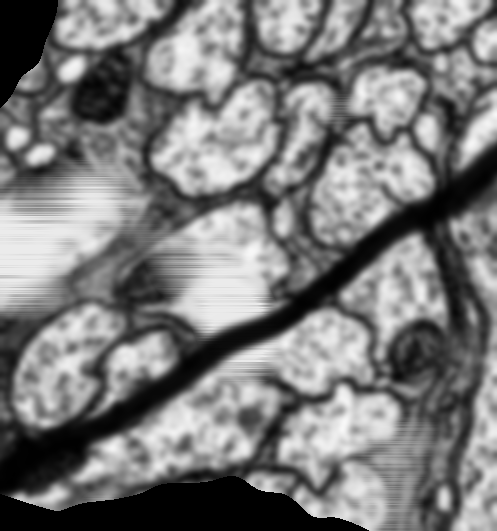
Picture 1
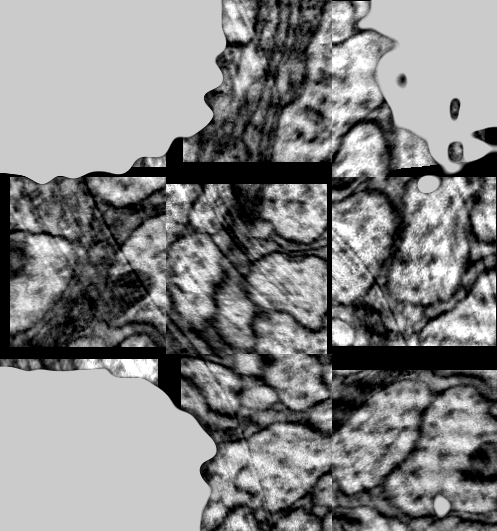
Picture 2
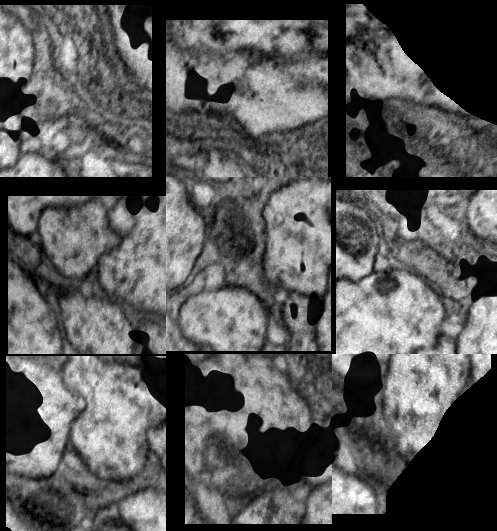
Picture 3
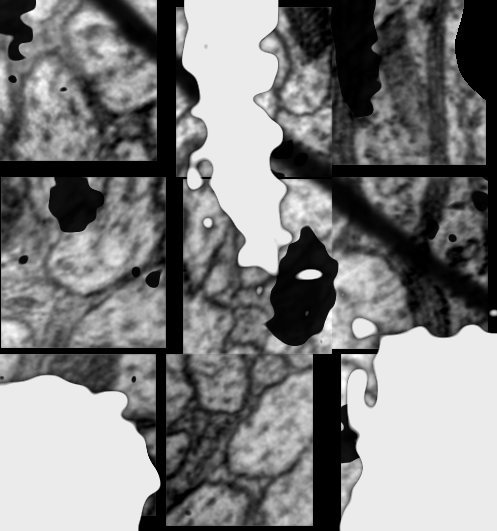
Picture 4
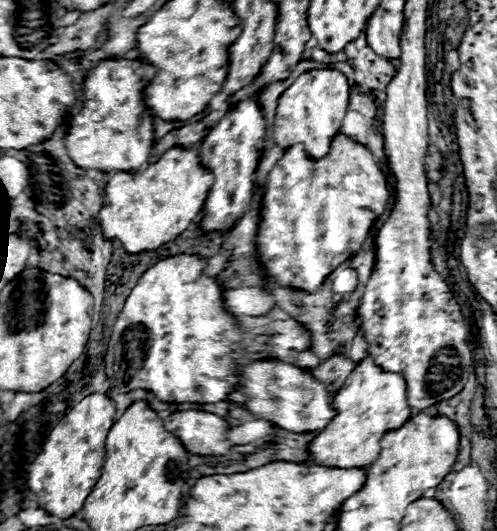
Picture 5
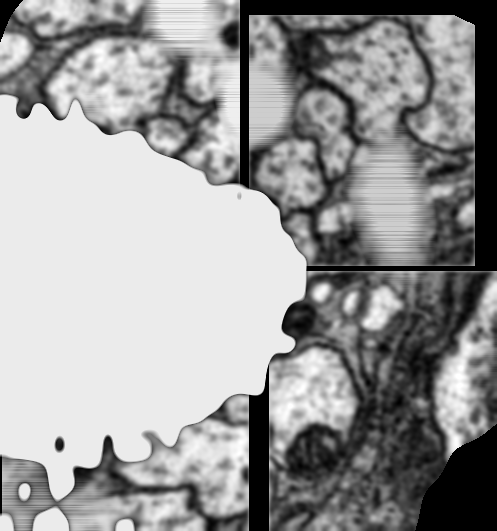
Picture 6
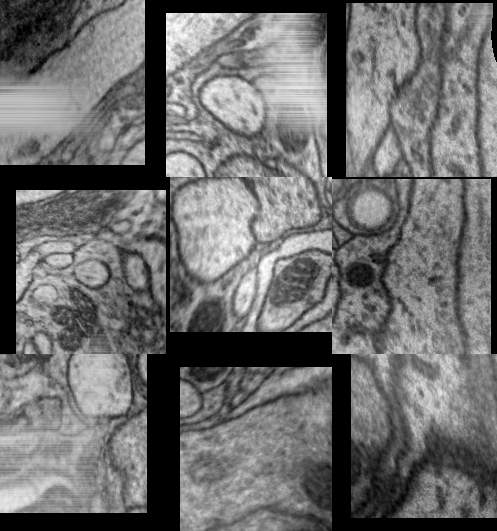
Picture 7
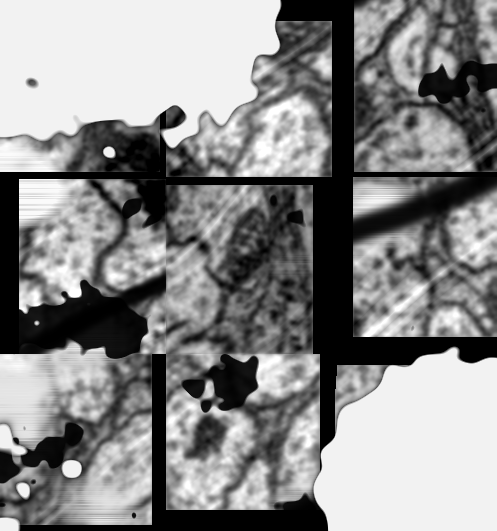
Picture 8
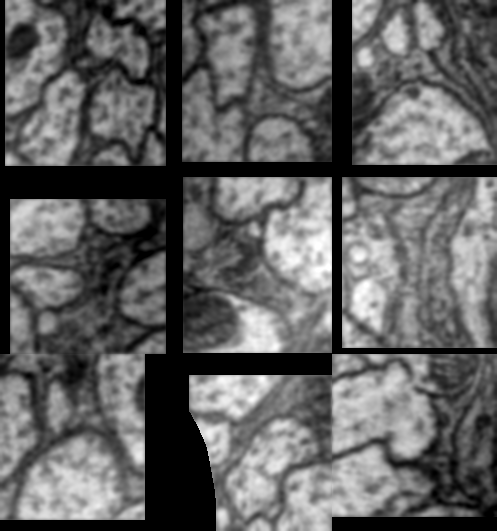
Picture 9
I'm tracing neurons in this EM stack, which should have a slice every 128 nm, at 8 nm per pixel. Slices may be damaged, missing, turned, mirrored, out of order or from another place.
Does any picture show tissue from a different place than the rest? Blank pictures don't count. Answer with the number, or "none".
7

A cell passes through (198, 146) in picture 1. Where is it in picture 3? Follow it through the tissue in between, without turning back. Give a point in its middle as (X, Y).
(120, 400)

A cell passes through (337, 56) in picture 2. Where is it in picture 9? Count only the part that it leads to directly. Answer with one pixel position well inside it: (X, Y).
(347, 496)

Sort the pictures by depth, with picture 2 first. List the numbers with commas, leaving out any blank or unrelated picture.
2, 5, 1, 4, 8, 9, 6, 3

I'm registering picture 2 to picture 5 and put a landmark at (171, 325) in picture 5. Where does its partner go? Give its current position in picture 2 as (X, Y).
(161, 275)

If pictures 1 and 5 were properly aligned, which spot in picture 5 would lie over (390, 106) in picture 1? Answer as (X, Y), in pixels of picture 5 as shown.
(310, 119)

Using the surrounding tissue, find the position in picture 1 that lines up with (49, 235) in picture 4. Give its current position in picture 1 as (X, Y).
(145, 119)

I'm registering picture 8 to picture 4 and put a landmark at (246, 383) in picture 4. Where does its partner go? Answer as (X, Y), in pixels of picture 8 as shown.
(119, 400)

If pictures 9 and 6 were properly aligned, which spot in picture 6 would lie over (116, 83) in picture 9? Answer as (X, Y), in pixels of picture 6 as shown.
(309, 155)

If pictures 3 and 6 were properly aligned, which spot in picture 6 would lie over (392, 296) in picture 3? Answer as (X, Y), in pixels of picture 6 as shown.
(231, 480)

